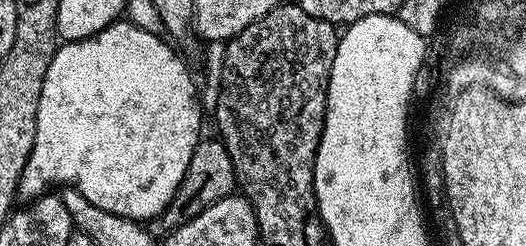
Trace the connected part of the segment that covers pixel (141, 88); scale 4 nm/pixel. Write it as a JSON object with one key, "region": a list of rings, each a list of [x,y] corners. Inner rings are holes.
{"region":[[[119,19],[98,31],[93,37],[84,41],[70,41],[61,44],[50,63],[50,71],[46,71],[42,83],[42,99],[38,99],[38,123],[34,135],[34,147],[30,151],[30,159],[22,174],[25,186],[36,189],[39,185],[60,185],[76,189],[94,207],[102,207],[102,211],[110,211],[114,215],[128,217],[131,221],[147,223],[153,217],[159,217],[160,212],[174,199],[176,189],[186,175],[186,167],[190,167],[190,155],[194,155],[194,147],[202,140],[200,133],[201,98],[198,96],[198,85],[192,82],[192,73],[184,66],[184,61],[164,42],[163,36],[142,31],[142,27],[134,27],[127,19]]]}

